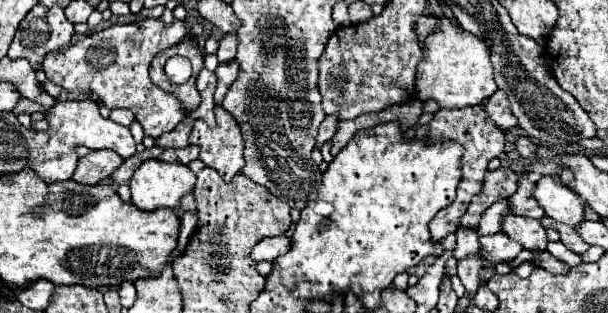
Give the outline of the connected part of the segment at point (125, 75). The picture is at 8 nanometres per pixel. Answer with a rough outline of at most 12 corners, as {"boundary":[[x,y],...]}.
{"boundary":[[148,18],[80,36],[42,62],[48,80],[132,110],[144,134],[186,112],[148,80],[180,20]]}

